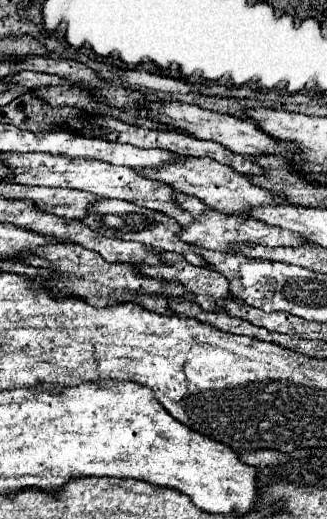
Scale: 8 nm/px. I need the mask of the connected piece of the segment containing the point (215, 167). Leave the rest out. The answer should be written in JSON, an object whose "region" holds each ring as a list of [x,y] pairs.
{"region":[[[186,157],[186,163],[172,163],[172,165],[164,165],[158,169],[140,169],[140,171],[150,179],[158,179],[162,183],[172,185],[176,191],[180,191],[184,195],[198,197],[208,207],[212,207],[220,213],[226,213],[226,215],[246,217],[254,207],[286,205],[286,199],[282,199],[282,195],[274,195],[272,191],[266,191],[264,187],[254,185],[248,175],[242,175],[242,173],[234,171],[232,167],[226,167],[226,165],[216,163],[212,159]]]}

